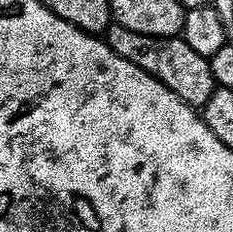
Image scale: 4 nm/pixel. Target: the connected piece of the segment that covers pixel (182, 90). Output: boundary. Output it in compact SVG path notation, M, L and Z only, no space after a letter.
M111 22L104 32L104 38L112 53L124 57L124 61L132 61L132 65L144 69L144 73L159 79L189 107L200 109L206 104L208 97L212 97L216 84L209 58L196 53L196 49L192 49L192 45L188 45L181 37L165 39L152 37L148 33L132 33L132 29L124 29L124 25Z

